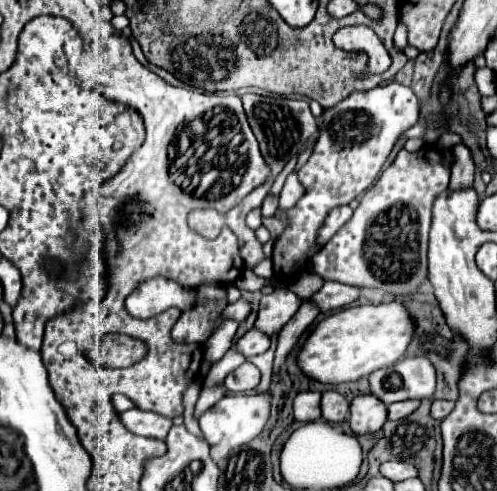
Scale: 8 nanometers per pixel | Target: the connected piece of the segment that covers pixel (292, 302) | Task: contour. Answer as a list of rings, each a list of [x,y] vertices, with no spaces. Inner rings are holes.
[[[274,290],[272,294],[262,296],[260,310],[256,318],[256,328],[266,332],[268,336],[272,332],[278,332],[300,308],[302,300],[290,290]]]

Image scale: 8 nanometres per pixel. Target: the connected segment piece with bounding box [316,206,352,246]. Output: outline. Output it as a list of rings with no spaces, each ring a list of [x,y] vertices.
[[[340,206],[340,208],[334,208],[328,216],[326,216],[326,220],[324,220],[324,224],[320,226],[320,232],[318,232],[318,246],[324,246],[348,220],[350,220],[350,216],[352,216],[352,208],[350,206]]]

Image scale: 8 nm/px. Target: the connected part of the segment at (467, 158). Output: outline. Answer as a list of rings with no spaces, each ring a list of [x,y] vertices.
[[[460,144],[454,148],[456,164],[454,164],[454,176],[450,180],[450,190],[464,190],[472,186],[474,180],[474,162],[472,162],[472,152]]]

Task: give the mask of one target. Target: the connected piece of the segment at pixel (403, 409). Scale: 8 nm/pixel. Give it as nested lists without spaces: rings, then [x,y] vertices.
[[[402,400],[388,406],[388,420],[400,420],[410,416],[420,406],[420,400]]]

